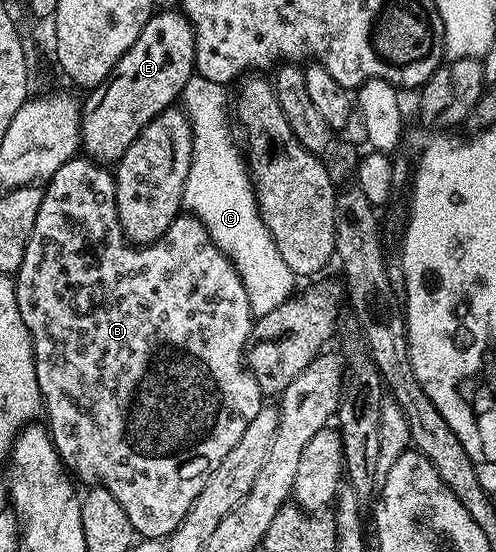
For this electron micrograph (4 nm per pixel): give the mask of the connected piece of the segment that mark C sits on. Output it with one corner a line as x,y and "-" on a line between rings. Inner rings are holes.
196,73
193,76
191,76
191,78
189,78
189,80
187,81
187,85
181,91
180,102
183,104
183,110
185,112
185,114
189,116
189,124
191,125
191,129
193,130
193,160
191,161
191,169
187,173
187,181
185,182
185,198
183,200
183,203
184,203
184,206
187,208
188,214
197,218
197,220
199,222
201,222
202,225
204,225
204,227
207,229
207,233
211,237
213,243
216,244
216,246
219,248
219,250
221,250
223,252
223,254
225,254
225,256
227,256
228,259
233,260
233,264
235,265
235,269
237,270
237,272
239,273
239,277
243,281
243,287
245,289
247,289
247,301
251,305
251,309
253,310
253,314
254,314
254,316
260,317
260,316
266,315
267,313
271,313
271,309
275,309
279,305
283,305
284,303
287,302
287,300
289,300
289,298
294,294
293,282
295,282
295,276
294,276
293,271
291,269
287,269
287,261
283,261
283,256
281,256
279,254
279,249
275,245
275,241
271,237
271,233
267,229
267,225
261,219
261,210
259,210
259,208
257,207
257,193
256,193
256,191
253,190
253,180
249,174
249,169
248,169
246,160
243,158
242,148
239,146
239,143
238,143
239,148
237,148
237,143
235,140
233,140
233,131
231,128
229,128
229,119
230,119
230,123
231,123
231,99
230,99
230,96
229,96
229,99
227,96
225,96
225,91
227,91
226,84
216,83
215,81
207,81
202,75
198,75

